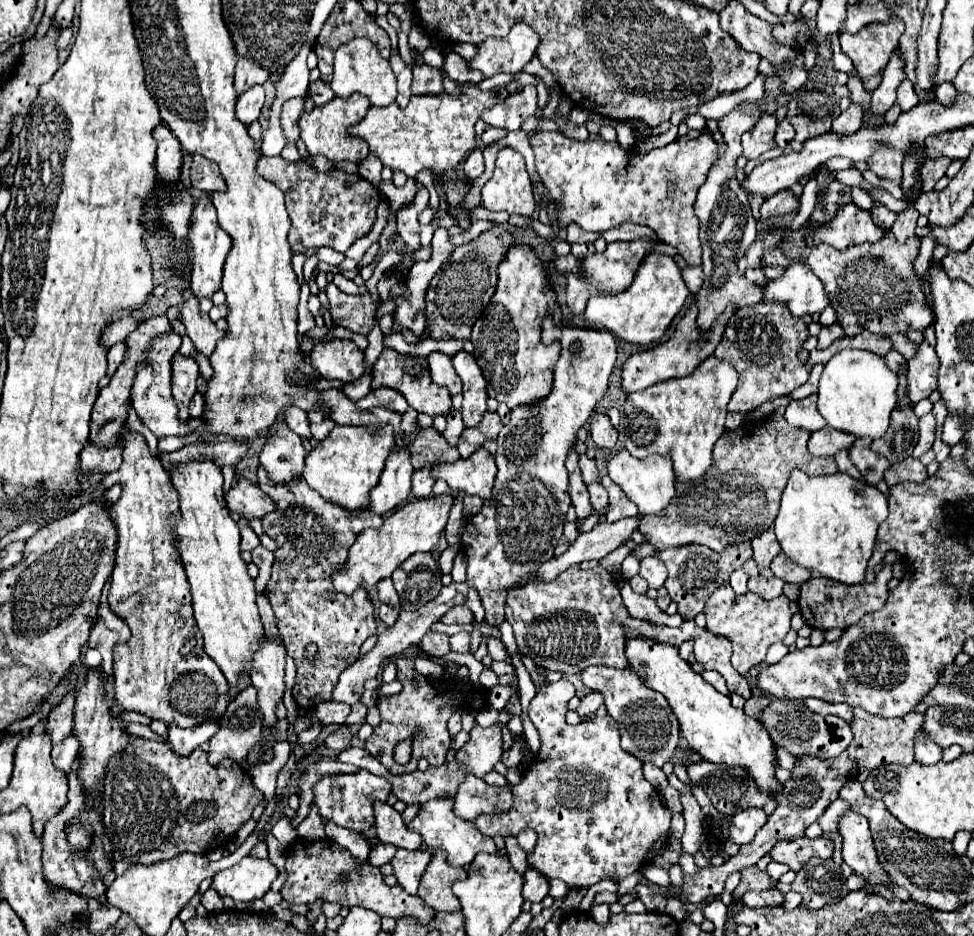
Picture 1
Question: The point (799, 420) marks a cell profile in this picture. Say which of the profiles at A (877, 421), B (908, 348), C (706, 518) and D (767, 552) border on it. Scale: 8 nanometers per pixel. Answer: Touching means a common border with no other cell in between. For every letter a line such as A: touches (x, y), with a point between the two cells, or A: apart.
A: touches (820, 412)
B: apart
C: touches (795, 426)
D: apart

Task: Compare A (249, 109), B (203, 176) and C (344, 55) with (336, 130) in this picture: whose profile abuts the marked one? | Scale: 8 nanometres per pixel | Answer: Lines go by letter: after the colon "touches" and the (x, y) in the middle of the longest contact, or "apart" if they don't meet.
A: apart
B: apart
C: touches (356, 92)

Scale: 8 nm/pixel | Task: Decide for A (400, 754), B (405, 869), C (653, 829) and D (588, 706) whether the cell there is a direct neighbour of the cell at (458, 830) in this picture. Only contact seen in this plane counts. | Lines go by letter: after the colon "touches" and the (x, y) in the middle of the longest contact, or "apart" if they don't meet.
A: apart
B: touches (427, 849)
C: touches (480, 831)
D: apart

